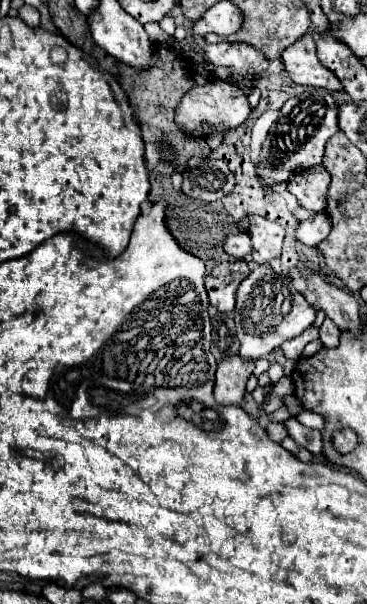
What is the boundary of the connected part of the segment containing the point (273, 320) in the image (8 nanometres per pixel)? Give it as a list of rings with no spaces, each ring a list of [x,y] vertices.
[[[269,264],[255,266],[251,274],[237,288],[235,304],[235,326],[237,338],[241,342],[239,354],[247,360],[257,360],[269,356],[273,348],[281,346],[285,340],[303,334],[315,320],[315,308],[305,300],[305,296],[293,286],[289,274],[277,274]]]

